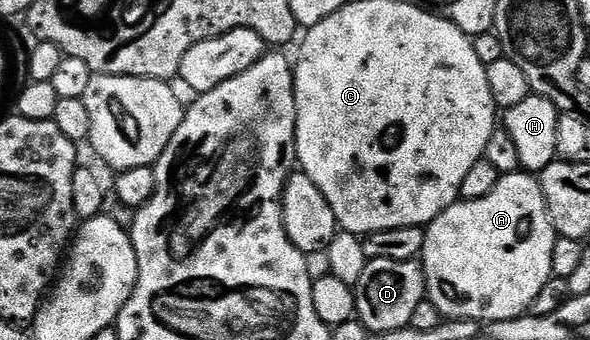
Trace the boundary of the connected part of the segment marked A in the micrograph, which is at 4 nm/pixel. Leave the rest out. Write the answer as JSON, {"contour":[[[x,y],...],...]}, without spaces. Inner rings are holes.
{"contour":[[[526,171],[502,174],[497,187],[493,187],[493,191],[489,191],[489,195],[485,195],[485,199],[473,199],[472,201],[460,199],[455,204],[450,205],[444,213],[437,215],[437,219],[433,219],[430,225],[426,226],[425,243],[421,254],[421,264],[425,275],[425,283],[427,284],[426,300],[431,301],[433,307],[437,307],[437,311],[444,319],[453,321],[490,323],[492,321],[512,321],[515,317],[522,317],[528,312],[533,299],[537,299],[541,287],[545,287],[545,283],[550,281],[553,276],[553,243],[556,236],[553,223],[549,219],[545,195],[539,186],[538,176]]]}

